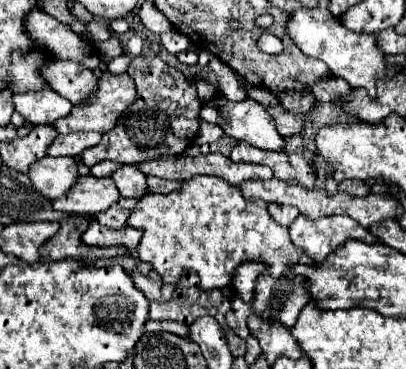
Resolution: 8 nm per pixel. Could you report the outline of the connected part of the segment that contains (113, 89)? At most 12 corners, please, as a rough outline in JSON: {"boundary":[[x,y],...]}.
{"boundary":[[128,74],[100,76],[96,98],[56,122],[60,134],[110,132],[138,98]]}

